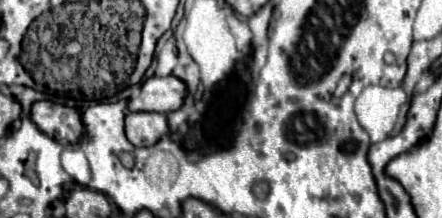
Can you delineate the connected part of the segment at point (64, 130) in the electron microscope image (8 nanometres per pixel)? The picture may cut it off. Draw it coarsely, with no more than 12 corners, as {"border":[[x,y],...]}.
{"border":[[54,101],[32,103],[36,127],[70,145],[82,137],[80,113]]}

